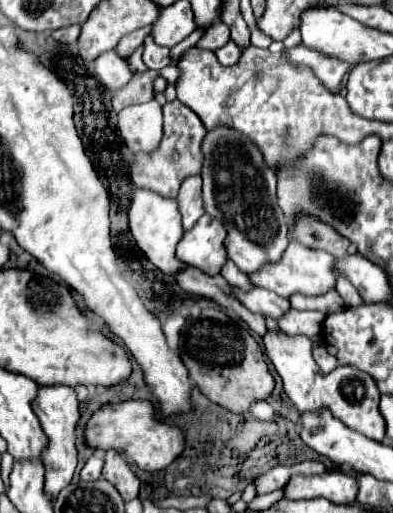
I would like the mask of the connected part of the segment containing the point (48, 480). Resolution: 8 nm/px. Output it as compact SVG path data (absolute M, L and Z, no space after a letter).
M39 386L37 396L33 400L33 412L37 414L43 432L49 436L49 446L45 448L45 492L57 496L65 486L69 486L75 466L77 466L77 450L75 450L75 424L79 420L79 400L71 386Z

